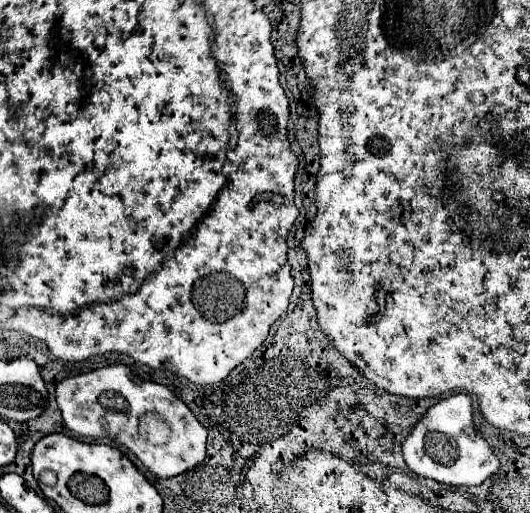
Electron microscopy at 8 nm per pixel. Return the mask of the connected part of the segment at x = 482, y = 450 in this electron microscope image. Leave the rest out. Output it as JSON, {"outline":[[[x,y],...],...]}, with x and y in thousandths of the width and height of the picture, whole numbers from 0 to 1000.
{"outline":[[[853,768],[823,784],[762,858],[758,881],[770,912],[789,928],[815,932],[849,947],[902,947],[943,916],[943,897],[921,862],[898,842],[891,815],[891,780],[883,768]]]}

